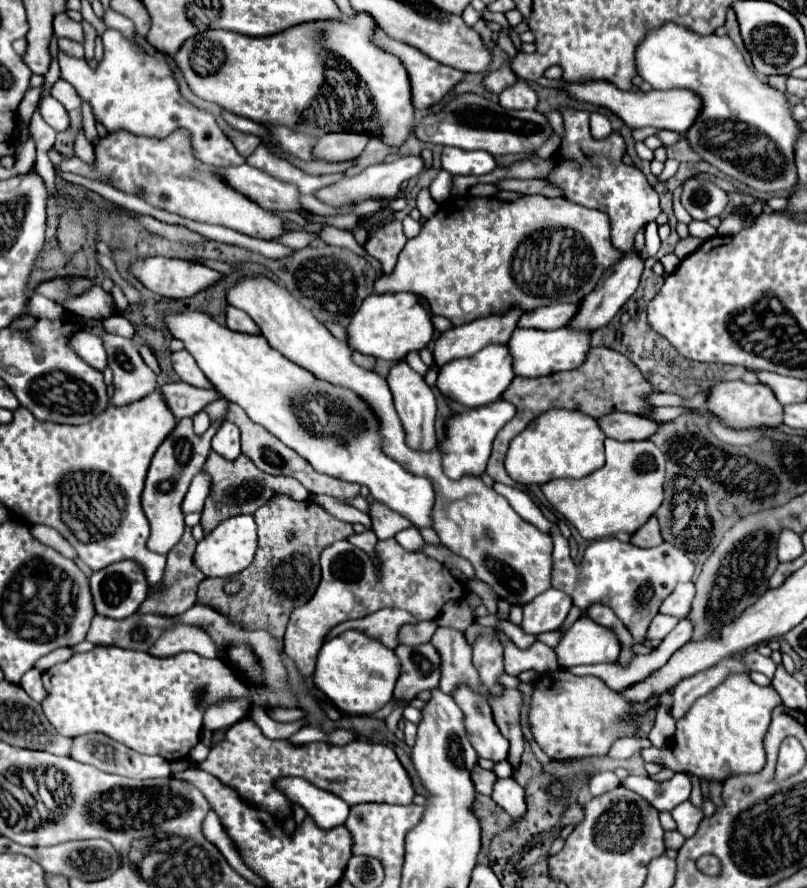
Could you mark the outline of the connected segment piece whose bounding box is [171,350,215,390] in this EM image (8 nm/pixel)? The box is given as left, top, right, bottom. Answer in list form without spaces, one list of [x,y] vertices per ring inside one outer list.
[[[179,350],[171,354],[171,362],[173,362],[173,370],[179,374],[179,378],[191,386],[197,388],[211,388],[215,390],[215,386],[211,386],[211,382],[207,380],[207,376],[203,374],[203,370],[199,370],[195,358],[187,352],[187,350]]]

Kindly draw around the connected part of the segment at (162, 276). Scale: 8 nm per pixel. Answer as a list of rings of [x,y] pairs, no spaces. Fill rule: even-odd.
[[[147,258],[147,260],[139,260],[131,266],[131,272],[151,290],[157,292],[165,298],[173,298],[173,300],[183,300],[183,298],[191,298],[195,294],[199,294],[201,290],[207,290],[209,286],[217,284],[219,280],[225,278],[225,274],[199,264],[199,262],[187,262],[187,260],[171,260],[171,258]]]

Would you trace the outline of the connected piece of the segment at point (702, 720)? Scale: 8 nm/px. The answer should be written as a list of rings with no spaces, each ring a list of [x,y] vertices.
[[[733,674],[711,694],[699,698],[677,722],[673,744],[665,752],[653,746],[643,750],[645,762],[661,762],[675,772],[693,772],[705,780],[725,780],[731,774],[753,774],[765,764],[763,736],[771,722],[771,710],[781,704],[773,686],[755,684],[749,674]]]

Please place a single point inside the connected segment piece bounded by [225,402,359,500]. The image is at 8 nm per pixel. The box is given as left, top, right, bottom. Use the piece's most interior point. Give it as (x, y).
(268, 454)

